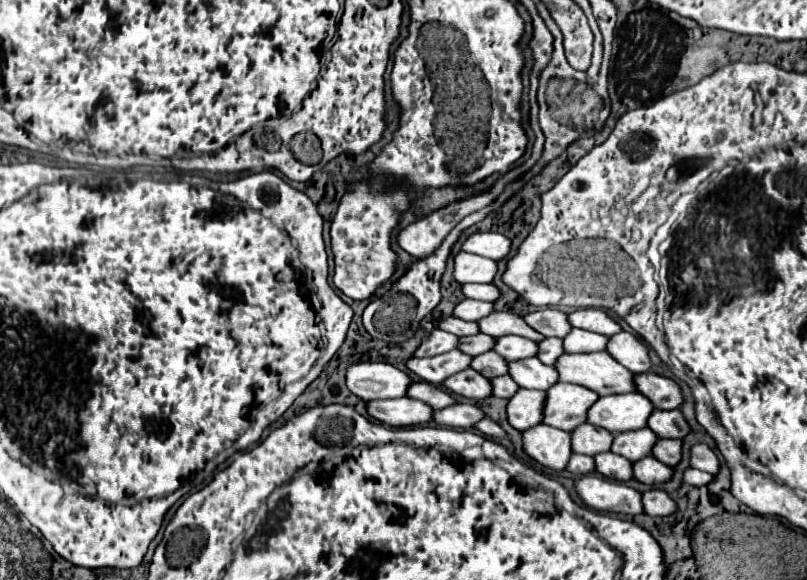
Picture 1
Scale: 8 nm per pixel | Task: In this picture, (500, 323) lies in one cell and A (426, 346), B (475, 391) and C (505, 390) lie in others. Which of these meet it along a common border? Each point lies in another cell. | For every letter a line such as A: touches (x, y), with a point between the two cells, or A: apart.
A: apart
B: apart
C: apart

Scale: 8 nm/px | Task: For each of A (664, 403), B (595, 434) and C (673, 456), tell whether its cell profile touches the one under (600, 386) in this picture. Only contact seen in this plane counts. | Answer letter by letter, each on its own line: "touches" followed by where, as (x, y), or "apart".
A: touches (634, 382)
B: apart
C: apart

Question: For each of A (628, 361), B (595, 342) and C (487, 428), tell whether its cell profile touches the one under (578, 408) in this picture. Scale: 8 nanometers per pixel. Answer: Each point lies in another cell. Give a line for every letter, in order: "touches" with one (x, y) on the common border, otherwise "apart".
A: apart
B: apart
C: apart

